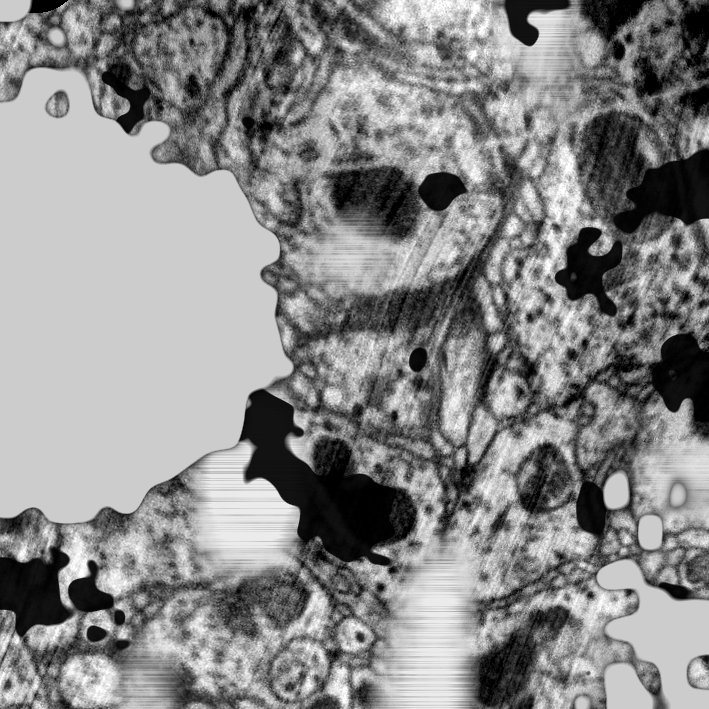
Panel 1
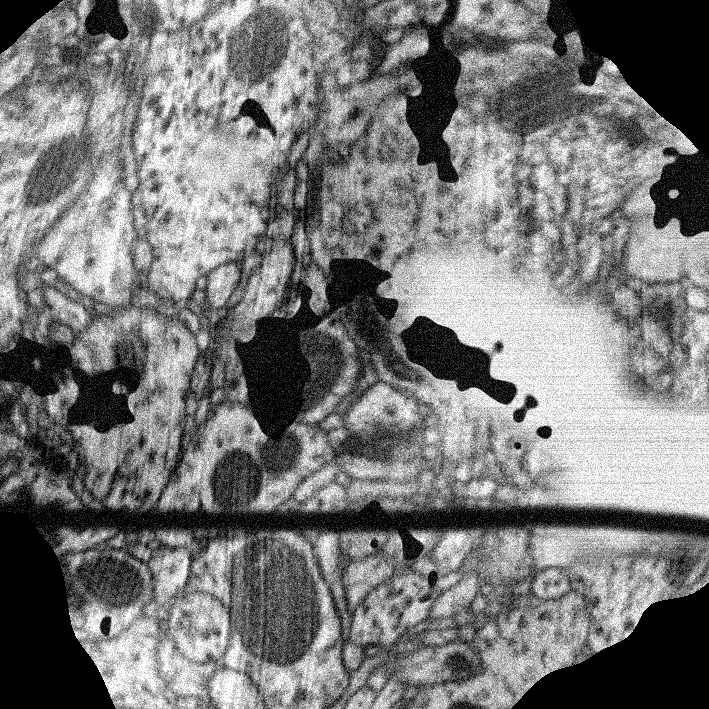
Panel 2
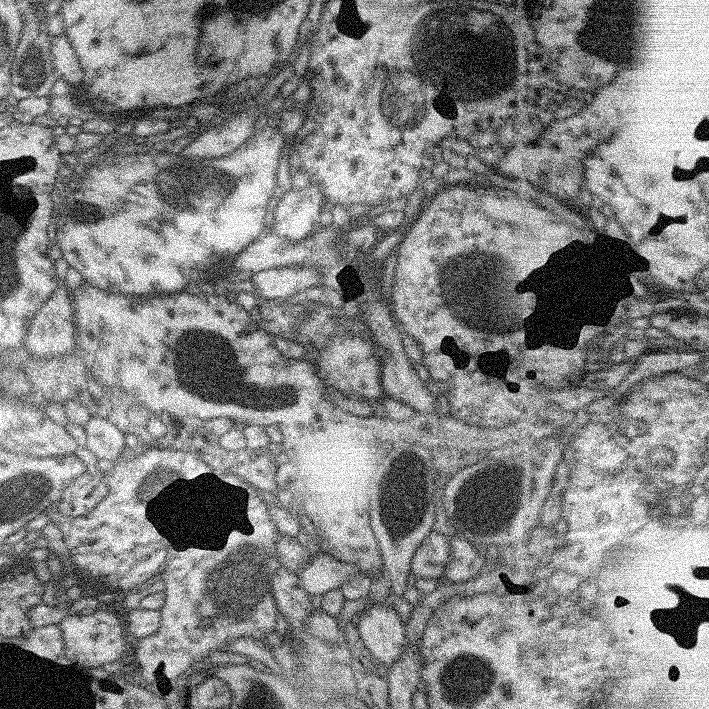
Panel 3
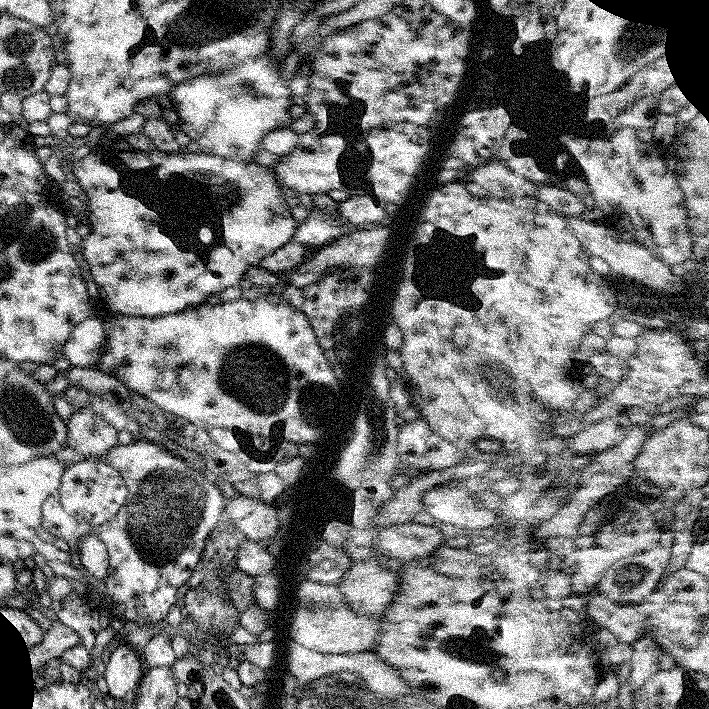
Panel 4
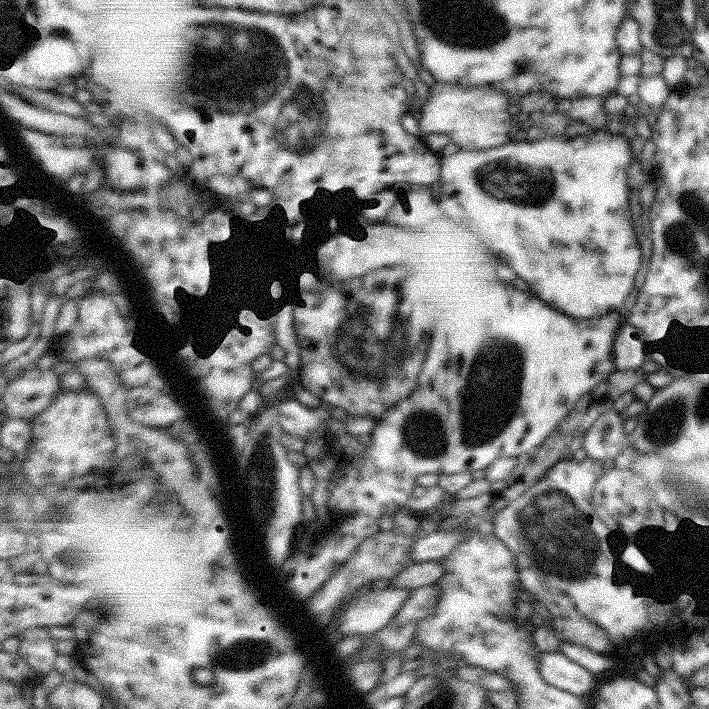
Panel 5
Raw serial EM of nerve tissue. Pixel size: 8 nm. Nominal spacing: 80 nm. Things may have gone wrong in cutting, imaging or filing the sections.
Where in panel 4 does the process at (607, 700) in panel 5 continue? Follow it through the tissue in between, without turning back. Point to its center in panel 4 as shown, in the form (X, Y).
(125, 668)

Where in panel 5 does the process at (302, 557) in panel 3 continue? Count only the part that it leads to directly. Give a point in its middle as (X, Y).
(424, 574)

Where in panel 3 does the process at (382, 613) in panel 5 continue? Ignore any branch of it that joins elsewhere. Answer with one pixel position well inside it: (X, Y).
(324, 572)

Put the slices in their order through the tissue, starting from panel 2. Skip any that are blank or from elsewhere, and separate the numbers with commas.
2, 4, 5, 1, 3

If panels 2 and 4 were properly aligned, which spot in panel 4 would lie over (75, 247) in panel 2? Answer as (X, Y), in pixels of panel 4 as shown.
(202, 102)

